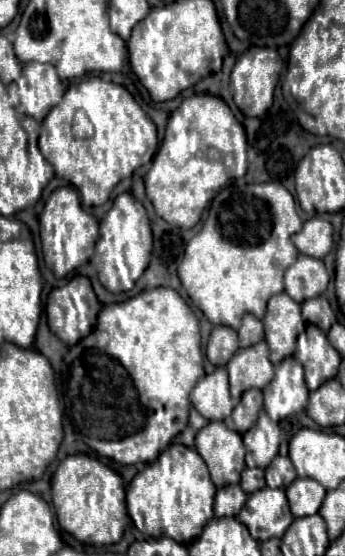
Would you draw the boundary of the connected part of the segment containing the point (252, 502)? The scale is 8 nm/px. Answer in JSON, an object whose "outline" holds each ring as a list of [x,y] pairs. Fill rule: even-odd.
{"outline":[[[261,488],[249,494],[239,520],[249,528],[249,534],[257,540],[281,538],[289,524],[293,522],[293,514],[289,512],[289,504],[285,498],[285,490],[281,488]]]}

